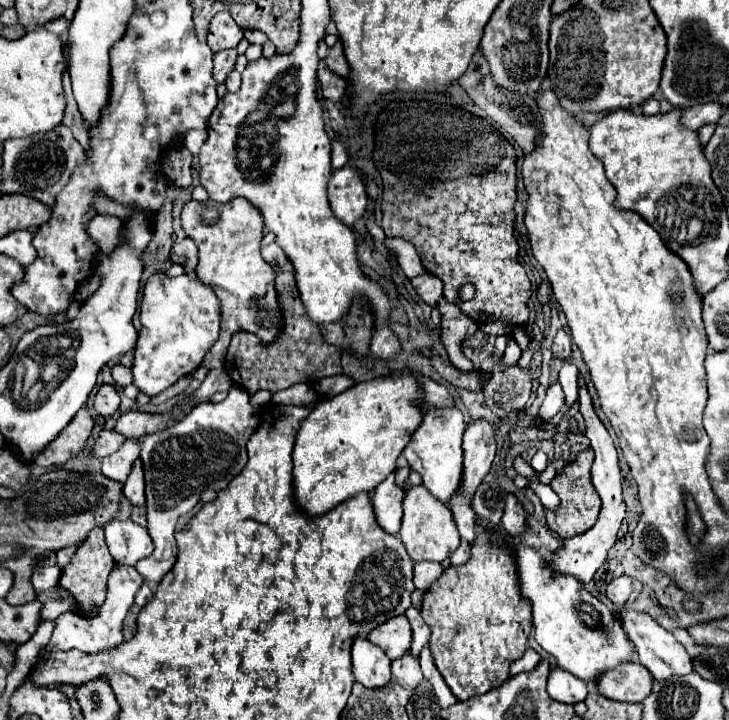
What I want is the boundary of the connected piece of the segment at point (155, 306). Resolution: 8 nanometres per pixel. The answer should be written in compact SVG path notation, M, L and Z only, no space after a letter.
M155 272L143 290L141 300L141 332L133 360L133 384L155 396L191 374L203 360L205 352L219 336L219 300L213 288L193 282L189 276L167 276Z

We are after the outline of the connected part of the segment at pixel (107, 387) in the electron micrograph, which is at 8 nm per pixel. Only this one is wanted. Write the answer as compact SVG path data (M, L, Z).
M103 384L95 394L95 410L101 416L113 416L121 406L119 390L111 384Z

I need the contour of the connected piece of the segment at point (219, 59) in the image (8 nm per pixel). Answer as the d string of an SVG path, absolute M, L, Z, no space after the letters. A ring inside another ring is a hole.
M221 50L217 54L213 54L213 78L215 82L225 82L225 78L231 74L231 70L235 70L235 60L237 60L237 50Z

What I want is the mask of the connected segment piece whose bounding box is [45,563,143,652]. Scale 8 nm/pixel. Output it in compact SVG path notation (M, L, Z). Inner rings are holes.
M115 564L107 583L105 604L99 608L99 614L93 616L93 618L82 617L72 612L60 615L55 619L55 628L45 650L47 652L57 652L78 649L82 652L97 652L97 650L107 650L111 646L121 644L123 642L123 634L121 634L123 618L125 618L127 610L133 606L135 592L141 588L141 584L143 584L143 578L133 566Z

